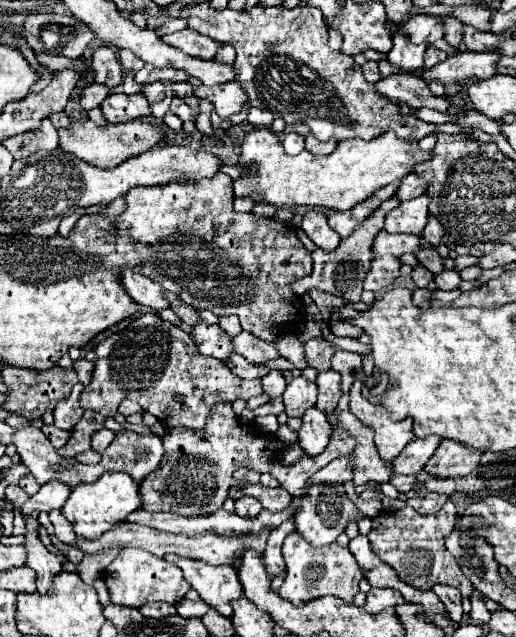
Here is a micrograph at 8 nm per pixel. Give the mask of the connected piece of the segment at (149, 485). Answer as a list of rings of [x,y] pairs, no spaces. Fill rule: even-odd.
[[[221,403],[213,407],[213,413],[209,415],[209,421],[205,423],[205,431],[171,427],[163,435],[163,439],[177,439],[171,443],[179,443],[179,447],[173,453],[165,455],[165,459],[151,473],[149,479],[141,481],[143,509],[145,511],[171,511],[183,517],[205,517],[221,509],[223,501],[229,495],[229,487],[233,479],[231,475],[239,467],[259,469],[259,473],[271,473],[291,497],[299,497],[301,493],[305,493],[305,485],[313,473],[329,465],[333,459],[339,459],[353,451],[353,437],[349,437],[349,433],[337,433],[337,429],[333,429],[331,441],[321,455],[309,457],[307,453],[303,453],[295,463],[285,465],[281,459],[283,445],[279,443],[277,435],[257,429],[255,423],[241,421],[241,417],[233,413],[231,403],[229,405]],[[217,439],[229,439],[229,449],[221,447],[221,441]]]

